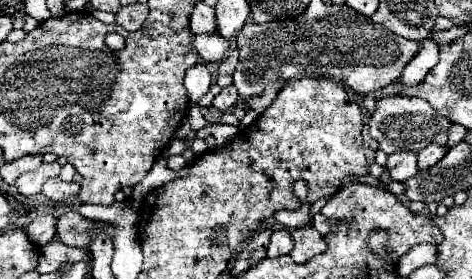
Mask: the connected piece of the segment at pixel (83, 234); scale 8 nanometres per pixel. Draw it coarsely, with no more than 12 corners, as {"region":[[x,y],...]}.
{"region":[[78,213],[58,219],[56,233],[71,247],[86,249],[90,263],[92,239],[118,233],[110,221],[90,221]]}

